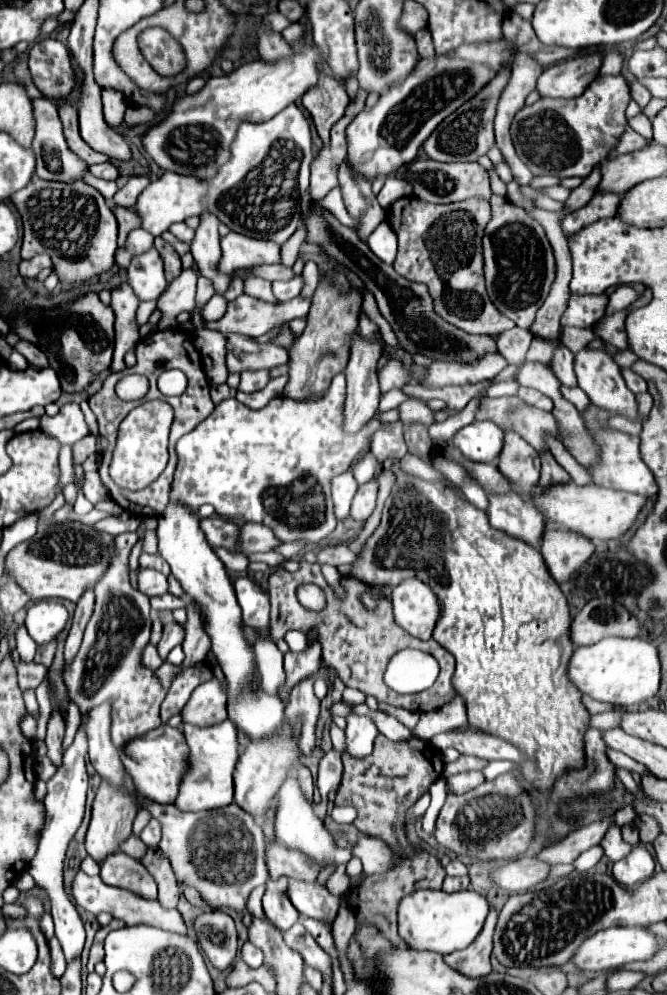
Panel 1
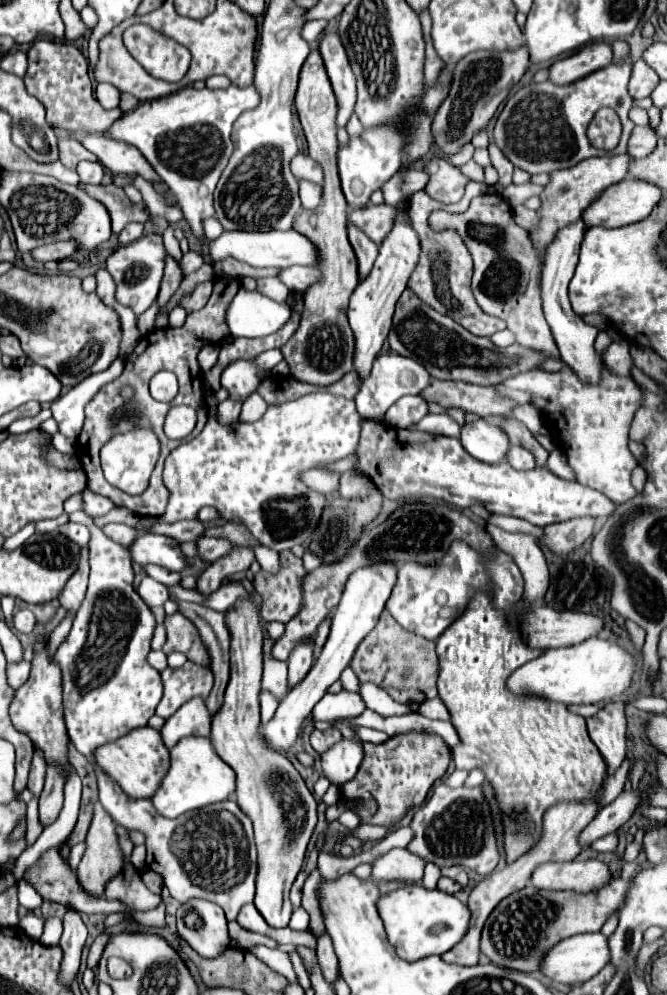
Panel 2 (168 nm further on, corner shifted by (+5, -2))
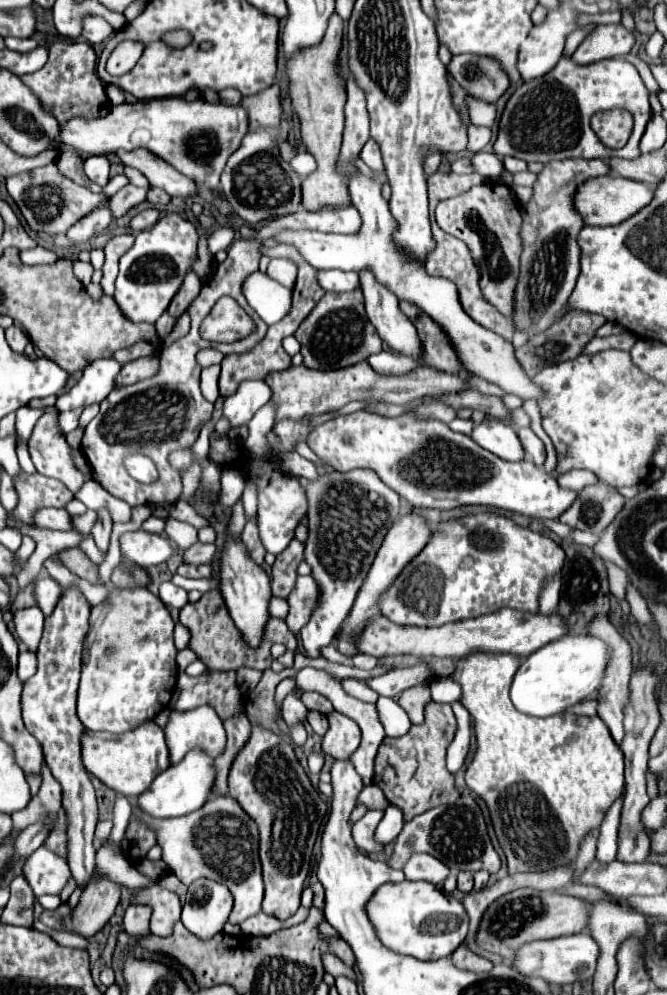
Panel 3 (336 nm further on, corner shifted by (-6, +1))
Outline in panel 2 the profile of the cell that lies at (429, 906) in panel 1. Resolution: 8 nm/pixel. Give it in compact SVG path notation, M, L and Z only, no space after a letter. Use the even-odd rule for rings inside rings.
M409 884L405 888L389 892L387 896L381 896L377 900L377 910L385 924L389 942L393 944L397 954L409 962L421 960L429 954L441 956L451 950L465 936L471 920L467 904L451 894L445 894L441 890L427 890L419 884Z

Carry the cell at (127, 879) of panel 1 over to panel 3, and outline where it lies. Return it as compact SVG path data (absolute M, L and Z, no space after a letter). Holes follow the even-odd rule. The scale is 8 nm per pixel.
M156 885L146 887L132 899L132 903L144 903L154 909L150 919L150 929L158 937L170 937L174 923L180 921L180 911L182 911L180 899L176 893L168 889L162 889Z

